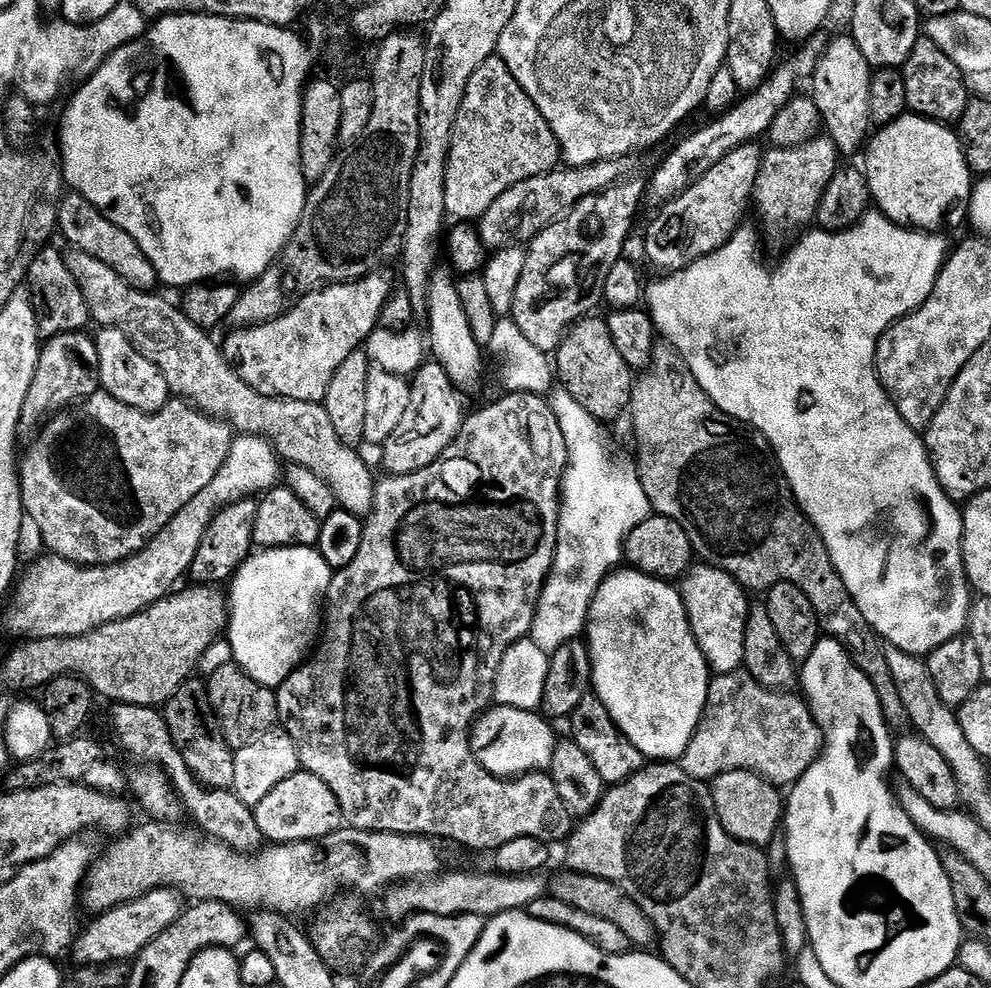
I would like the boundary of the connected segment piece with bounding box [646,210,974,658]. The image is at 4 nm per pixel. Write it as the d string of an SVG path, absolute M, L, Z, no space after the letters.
M879 210L865 212L855 228L847 228L844 232L812 231L805 231L801 235L805 236L785 254L784 261L771 272L760 257L760 240L756 237L755 230L741 226L718 251L695 260L680 272L656 278L660 280L654 281L650 286L648 284L646 311L651 316L657 333L667 343L675 346L694 378L700 376L698 386L701 390L708 388L705 394L712 392L710 399L716 396L716 401L713 402L716 409L724 413L729 421L747 426L753 433L761 432L764 435L763 443L772 447L771 455L774 457L775 467L787 491L795 500L797 508L820 535L834 570L848 588L850 598L868 627L885 645L911 656L924 658L947 640L957 639L968 627L968 614L972 610L974 596L964 574L964 556L960 550L960 542L964 537L964 522L957 501L945 492L938 482L936 471L932 469L925 437L917 429L910 427L902 414L898 414L894 402L880 385L880 379L876 376L876 341L891 324L916 311L923 306L926 298L930 298L936 280L940 277L940 269L949 255L950 244L948 248L943 235L902 228L893 220L887 220Z

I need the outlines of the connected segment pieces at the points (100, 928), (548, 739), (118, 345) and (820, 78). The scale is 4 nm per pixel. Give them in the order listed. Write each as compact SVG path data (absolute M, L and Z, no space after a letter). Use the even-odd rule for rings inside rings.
M161 889L148 892L140 899L121 904L109 912L99 915L88 928L77 937L73 945L72 956L79 965L95 966L126 962L138 956L147 945L161 936L166 928L172 926L184 909L181 897L176 894L165 894Z
M493 705L480 714L471 727L469 740L473 756L488 773L498 779L511 779L531 772L547 771L558 743L558 736L555 736L550 725L552 724L537 711ZM510 742L514 742L516 758L510 758ZM506 746L508 756L504 756Z
M100 328L97 333L95 333L94 339L98 350L98 360L101 362L100 388L109 392L114 398L118 398L118 402L122 402L132 409L137 408L143 412L162 411L170 399L168 383L162 370L158 370L158 366L154 366L154 362L150 362L150 358L143 356L132 345L130 338L126 338L126 334L122 334L122 330Z
M844 34L835 40L829 39L828 46L820 56L816 72L810 77L811 100L820 112L823 131L836 144L841 157L852 156L865 147L869 139L872 115L870 114L870 78L874 69L862 58L862 50L852 40L851 35Z

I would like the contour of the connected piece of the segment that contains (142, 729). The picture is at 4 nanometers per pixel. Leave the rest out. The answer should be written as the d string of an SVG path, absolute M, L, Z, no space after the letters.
M116 704L112 712L112 726L121 744L137 761L155 764L168 777L181 807L192 816L199 828L211 839L220 840L232 849L249 854L263 847L264 839L258 828L255 811L245 806L236 794L229 790L213 790L202 786L189 770L182 754L174 746L163 713L156 708L137 704Z

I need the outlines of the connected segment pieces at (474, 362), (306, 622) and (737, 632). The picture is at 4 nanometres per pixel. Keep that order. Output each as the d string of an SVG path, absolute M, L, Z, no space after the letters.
M443 270L437 271L428 287L428 323L427 335L430 337L430 352L435 363L446 370L452 383L462 390L467 390L480 376L484 368L484 356L480 353L481 341L474 338L470 318L466 318L466 310L462 310L462 298L456 289L457 281L451 280Z
M265 548L248 557L230 580L230 615L226 641L232 647L232 660L254 682L276 690L303 662L308 660L322 631L325 594L334 571L320 551L310 548Z
M703 562L684 573L678 584L678 591L684 599L692 633L709 669L716 676L740 672L744 668L746 626L750 611L749 593L732 576Z

